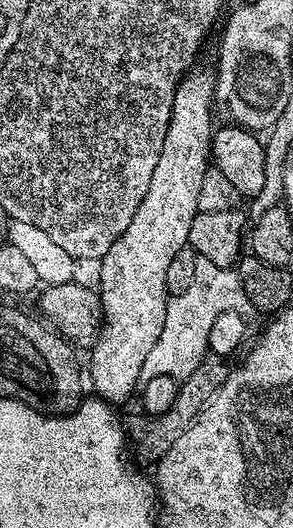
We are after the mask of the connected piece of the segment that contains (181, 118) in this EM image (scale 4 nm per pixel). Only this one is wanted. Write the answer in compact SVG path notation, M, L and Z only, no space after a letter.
M192 68L184 74L179 82L177 92L173 96L173 108L169 128L165 132L165 144L161 144L161 156L157 156L157 168L153 168L153 180L149 180L149 192L145 192L145 200L137 207L129 226L105 252L98 263L99 286L97 293L103 305L103 326L99 329L99 338L90 347L91 374L89 370L89 386L104 402L120 404L131 393L136 393L140 385L141 364L145 364L145 356L157 344L161 337L161 328L165 328L165 308L167 307L167 277L173 274L175 258L187 246L189 228L193 228L197 208L197 195L201 188L201 180L205 176L209 163L213 158L213 125L211 126L211 106L215 102L215 74L212 71Z

